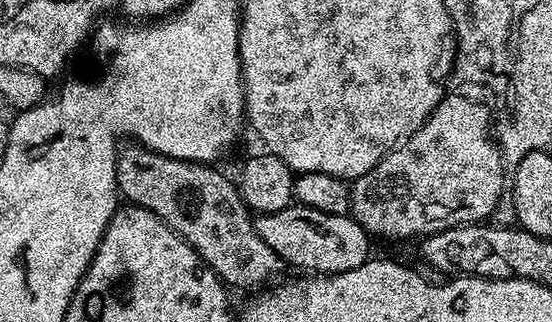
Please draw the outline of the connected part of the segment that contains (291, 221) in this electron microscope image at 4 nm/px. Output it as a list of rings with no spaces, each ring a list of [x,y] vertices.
[[[292,204],[281,212],[260,214],[254,219],[255,230],[277,252],[287,265],[296,266],[299,272],[340,274],[361,268],[372,253],[371,242],[363,225],[347,214],[326,214],[308,206]]]

